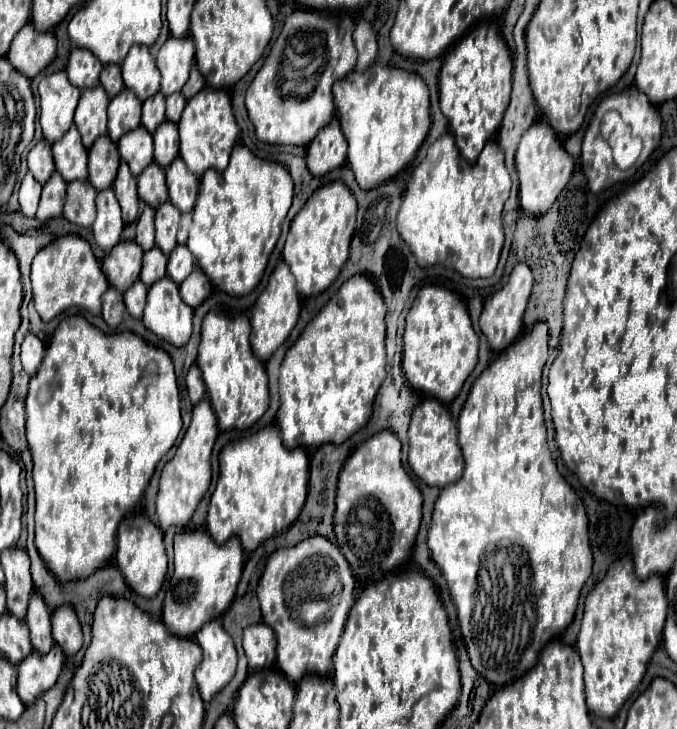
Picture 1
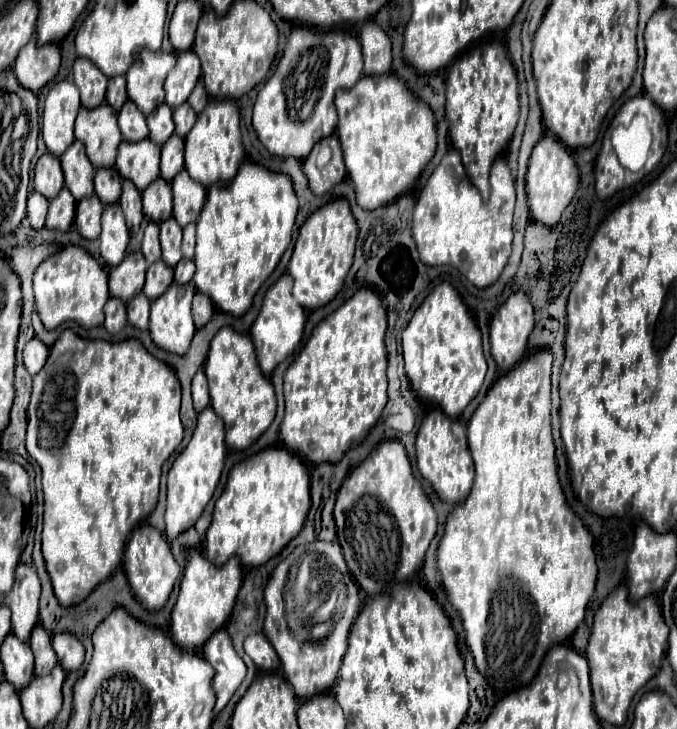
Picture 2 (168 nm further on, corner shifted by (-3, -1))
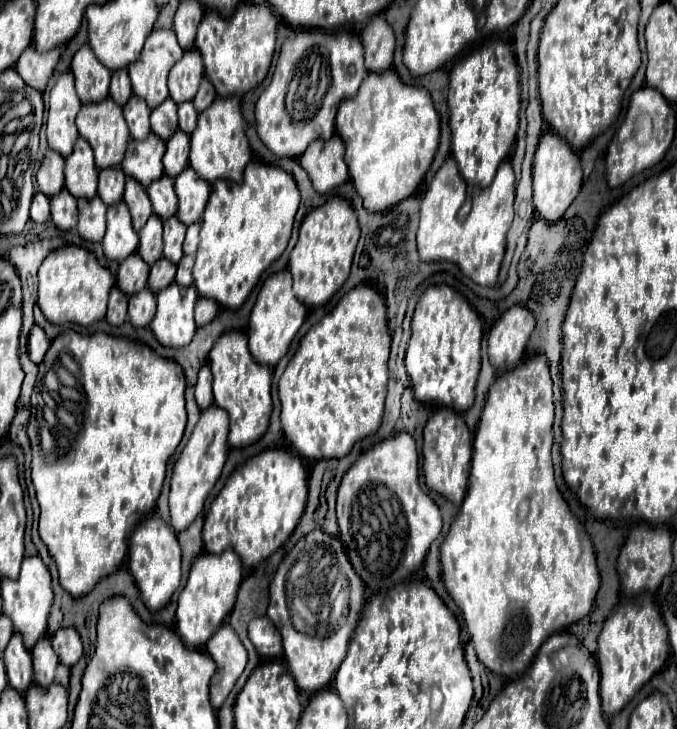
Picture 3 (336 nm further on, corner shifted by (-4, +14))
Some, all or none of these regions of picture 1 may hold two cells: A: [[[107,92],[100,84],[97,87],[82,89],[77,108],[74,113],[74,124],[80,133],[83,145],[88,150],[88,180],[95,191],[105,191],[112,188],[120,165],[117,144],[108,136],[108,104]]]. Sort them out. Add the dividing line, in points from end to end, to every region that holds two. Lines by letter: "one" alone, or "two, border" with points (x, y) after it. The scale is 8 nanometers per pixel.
A: two, border (107, 135), (100, 136), (90, 147), (90, 150)

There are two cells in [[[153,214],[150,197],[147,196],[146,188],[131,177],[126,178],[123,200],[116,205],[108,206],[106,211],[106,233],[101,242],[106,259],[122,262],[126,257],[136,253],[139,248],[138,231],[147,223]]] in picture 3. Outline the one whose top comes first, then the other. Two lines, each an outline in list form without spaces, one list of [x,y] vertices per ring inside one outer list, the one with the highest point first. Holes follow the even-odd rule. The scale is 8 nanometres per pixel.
[[[127,177],[122,201],[131,214],[133,229],[138,232],[153,214],[146,188],[135,179]]]
[[[124,201],[108,206],[106,211],[106,233],[101,242],[106,259],[122,262],[136,253],[139,248],[138,232],[132,225],[132,218]]]

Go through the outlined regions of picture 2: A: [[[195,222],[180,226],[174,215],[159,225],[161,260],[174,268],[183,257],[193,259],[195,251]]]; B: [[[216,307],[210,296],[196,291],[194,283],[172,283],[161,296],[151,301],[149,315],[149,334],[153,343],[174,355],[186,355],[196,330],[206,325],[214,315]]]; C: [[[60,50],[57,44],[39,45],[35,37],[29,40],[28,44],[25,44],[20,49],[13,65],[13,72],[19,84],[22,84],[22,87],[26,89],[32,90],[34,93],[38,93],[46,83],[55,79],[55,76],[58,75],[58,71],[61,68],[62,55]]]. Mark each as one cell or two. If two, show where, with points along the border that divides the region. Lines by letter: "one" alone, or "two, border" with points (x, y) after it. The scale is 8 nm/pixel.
A: two, border (183, 227), (180, 240), (180, 251), (183, 256)
B: two, border (197, 291), (193, 294), (190, 302), (190, 312), (197, 328)
C: one

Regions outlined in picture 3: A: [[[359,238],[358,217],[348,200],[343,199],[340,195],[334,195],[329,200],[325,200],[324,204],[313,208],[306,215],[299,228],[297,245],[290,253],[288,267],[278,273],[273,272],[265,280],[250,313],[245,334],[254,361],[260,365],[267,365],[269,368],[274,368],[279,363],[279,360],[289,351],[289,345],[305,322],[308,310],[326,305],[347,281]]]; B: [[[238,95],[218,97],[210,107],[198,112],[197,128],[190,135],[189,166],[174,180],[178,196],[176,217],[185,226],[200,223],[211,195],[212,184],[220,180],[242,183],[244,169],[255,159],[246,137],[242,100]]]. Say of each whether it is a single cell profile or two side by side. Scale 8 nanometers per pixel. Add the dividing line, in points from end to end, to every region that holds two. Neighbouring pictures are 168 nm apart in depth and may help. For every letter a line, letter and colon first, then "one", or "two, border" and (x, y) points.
A: two, border (285, 268), (291, 276), (294, 295), (302, 304), (309, 308)
B: two, border (189, 166), (199, 178), (211, 184)

